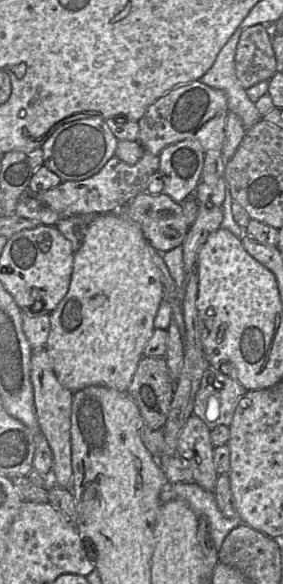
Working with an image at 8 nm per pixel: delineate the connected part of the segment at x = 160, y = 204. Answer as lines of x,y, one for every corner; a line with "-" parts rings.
163,192
139,193
117,213
136,221
158,252
166,252
181,245
190,226
183,214
182,203

